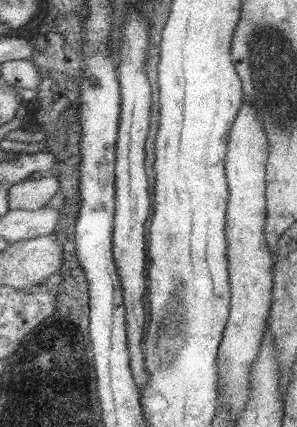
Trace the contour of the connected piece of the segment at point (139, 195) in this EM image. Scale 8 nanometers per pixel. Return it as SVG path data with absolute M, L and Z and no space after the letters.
M130 16L126 20L126 32L122 42L122 64L117 69L121 86L121 110L119 133L115 158L115 211L113 256L122 284L124 304L126 306L126 326L128 330L128 350L130 352L130 368L134 382L139 390L148 384L148 371L144 365L144 326L146 326L146 220L150 218L150 192L148 192L148 176L144 164L144 148L150 127L150 106L152 92L146 70L144 70L145 54L148 50L148 24L146 18Z

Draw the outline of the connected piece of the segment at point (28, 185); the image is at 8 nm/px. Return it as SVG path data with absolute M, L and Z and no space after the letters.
M56 176L26 179L10 185L8 205L12 210L38 210L48 204L59 191L60 181Z

